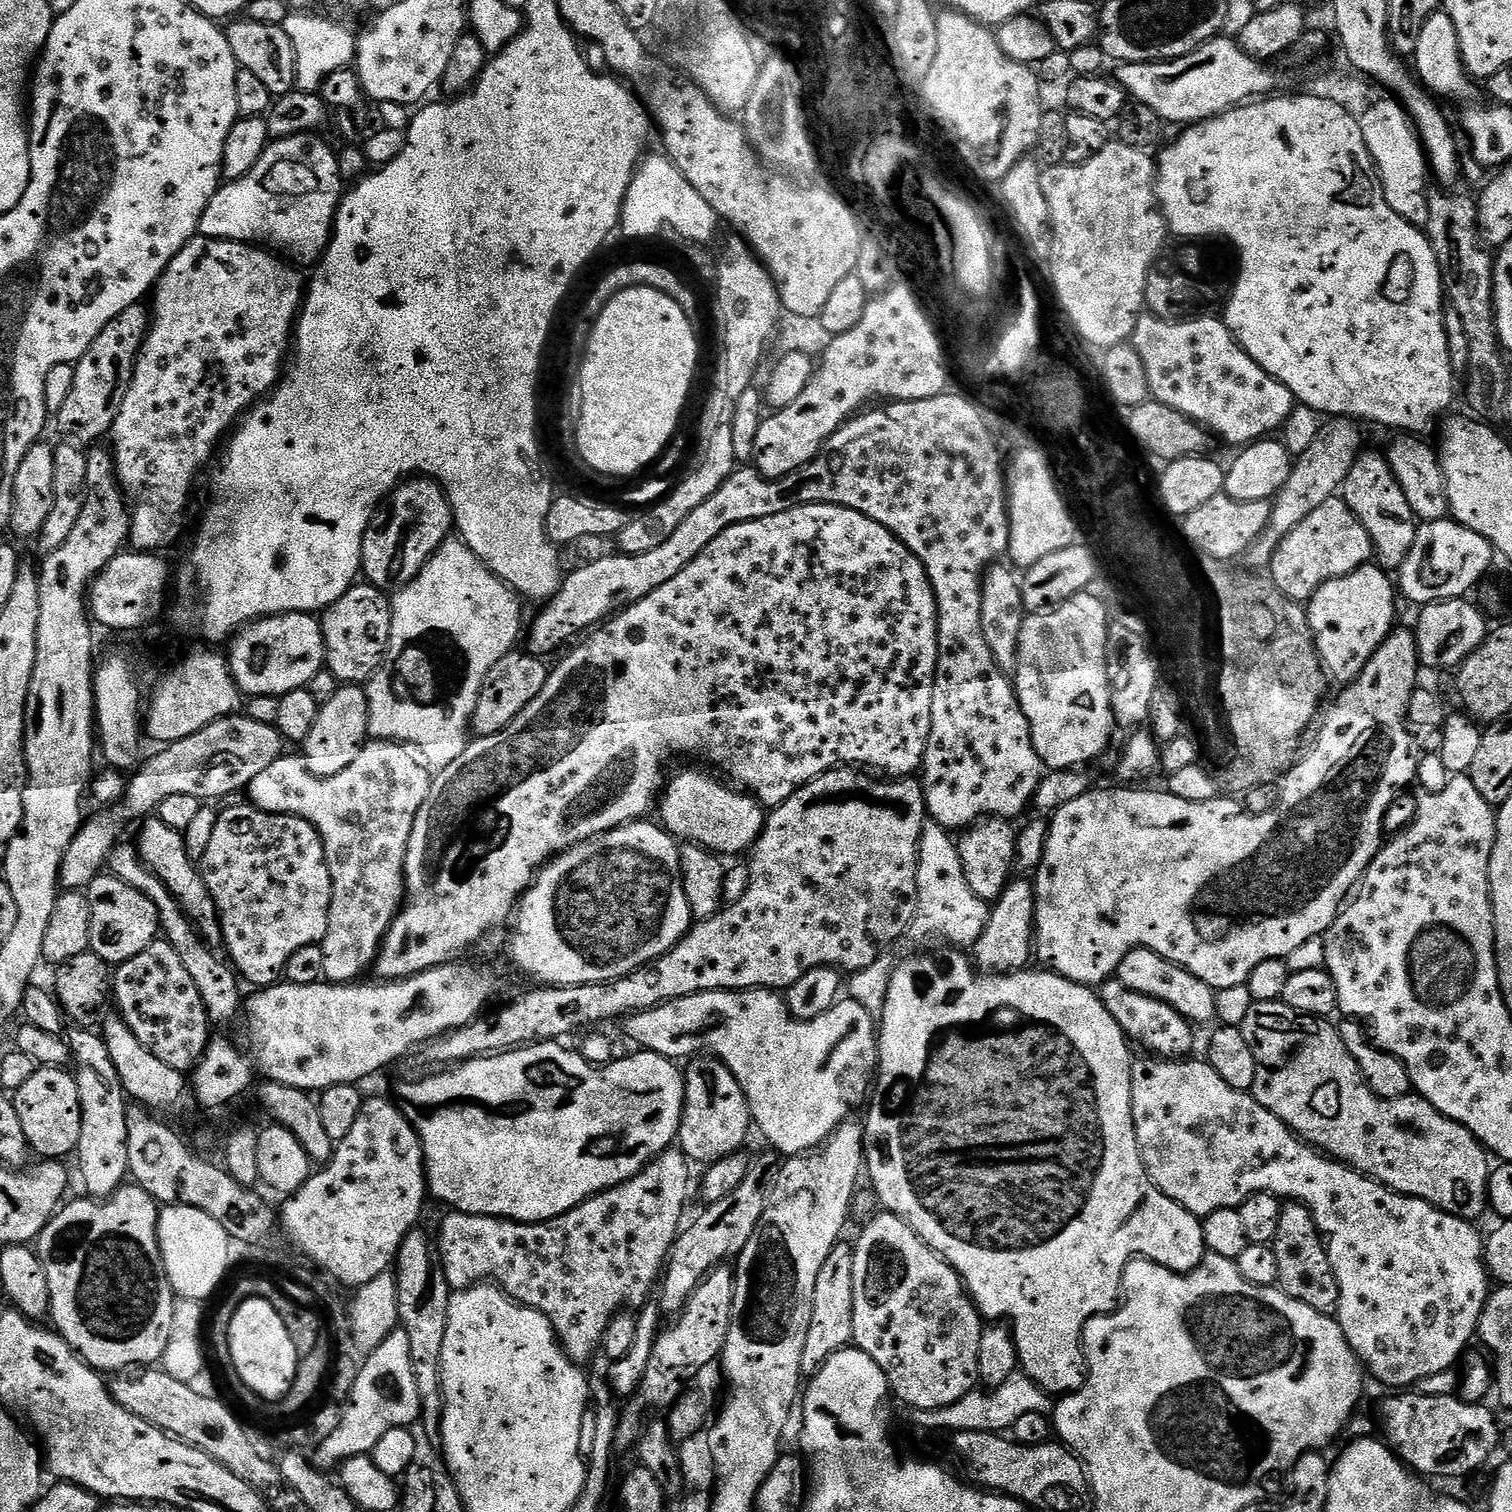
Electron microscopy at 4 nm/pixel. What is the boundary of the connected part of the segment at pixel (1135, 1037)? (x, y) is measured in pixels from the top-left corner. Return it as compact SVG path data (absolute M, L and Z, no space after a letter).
M1118 979L1108 980L1099 985L1098 995L1102 1006L1110 1010L1114 1022L1123 1030L1133 1045L1141 1044L1145 1053L1157 1058L1184 1058L1196 1044L1194 1025L1187 1020L1174 1006L1166 1006L1166 1002L1158 1002L1158 998L1150 998L1146 994L1138 994L1138 990L1130 990Z

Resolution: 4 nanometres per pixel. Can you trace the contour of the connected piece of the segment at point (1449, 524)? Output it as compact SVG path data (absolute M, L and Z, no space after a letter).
M1451 518L1421 523L1416 529L1414 546L1410 546L1410 554L1406 554L1398 570L1399 595L1403 599L1405 596L1415 606L1433 604L1435 600L1459 600L1467 597L1468 591L1472 587L1475 589L1484 580L1482 578L1492 564L1492 556L1494 557L1492 544L1486 542L1482 534L1474 534L1474 530Z

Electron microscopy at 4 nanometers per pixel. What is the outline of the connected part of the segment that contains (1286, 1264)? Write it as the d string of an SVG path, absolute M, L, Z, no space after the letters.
M1288 1202L1280 1209L1278 1234L1271 1243L1274 1254L1278 1254L1278 1285L1280 1291L1298 1302L1306 1302L1314 1310L1332 1316L1340 1301L1338 1278L1330 1266L1328 1249L1324 1243L1314 1218L1305 1204Z

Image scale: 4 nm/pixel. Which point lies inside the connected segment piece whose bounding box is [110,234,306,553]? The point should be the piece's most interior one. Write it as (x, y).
(224, 313)

